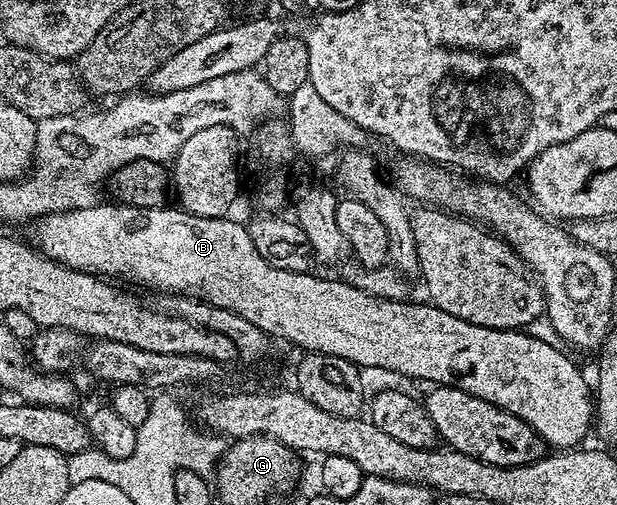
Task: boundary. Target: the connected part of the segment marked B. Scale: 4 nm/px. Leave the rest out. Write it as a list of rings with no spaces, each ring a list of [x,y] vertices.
[[[87,204],[77,206],[74,210],[61,210],[55,214],[41,215],[37,219],[37,249],[54,262],[64,264],[73,270],[85,270],[86,273],[95,276],[119,274],[120,277],[127,278],[130,282],[139,282],[140,285],[151,286],[154,290],[166,290],[162,292],[170,296],[199,298],[202,302],[210,302],[213,306],[231,310],[240,316],[244,316],[244,320],[252,320],[252,324],[256,324],[256,328],[260,328],[266,334],[269,334],[271,339],[278,340],[278,338],[283,338],[286,342],[295,342],[296,345],[303,346],[301,349],[306,352],[340,356],[344,360],[354,363],[359,368],[371,366],[374,370],[395,370],[396,373],[403,374],[406,378],[419,378],[422,382],[430,382],[429,384],[455,386],[472,396],[476,396],[480,400],[488,400],[492,405],[500,407],[501,410],[507,410],[512,416],[524,420],[542,437],[544,442],[554,448],[577,447],[581,443],[578,441],[586,433],[591,433],[592,423],[595,421],[595,399],[592,397],[591,383],[586,383],[586,378],[578,371],[577,364],[568,355],[561,354],[554,342],[546,342],[544,339],[534,338],[529,332],[523,332],[518,328],[493,330],[491,326],[472,324],[468,320],[460,320],[456,316],[444,312],[439,306],[433,304],[421,306],[418,302],[410,302],[411,300],[394,301],[392,299],[377,298],[375,295],[370,295],[368,292],[349,286],[343,280],[329,282],[326,278],[317,278],[314,272],[272,268],[272,264],[268,264],[268,260],[264,260],[264,256],[260,256],[260,252],[256,252],[256,244],[252,244],[252,236],[248,236],[245,225],[233,223],[227,216],[205,218],[204,216],[189,214],[187,210],[181,208],[170,210],[171,208],[163,208],[161,206],[149,210],[148,208],[136,208],[135,206],[124,206],[121,204],[109,204],[110,206],[94,205]]]

